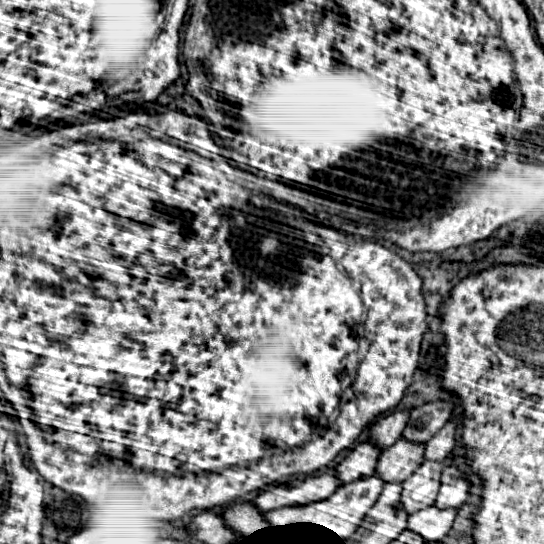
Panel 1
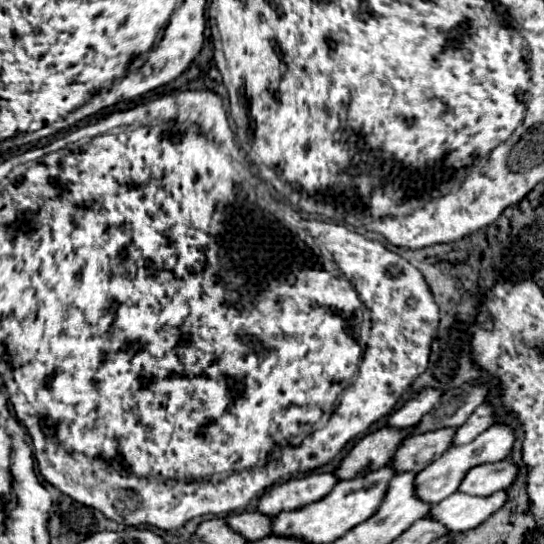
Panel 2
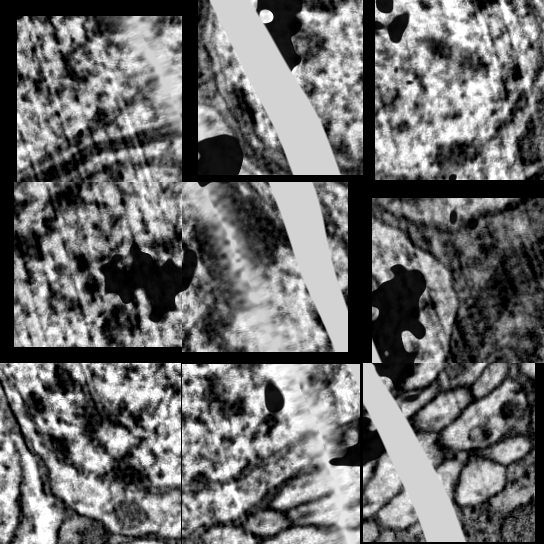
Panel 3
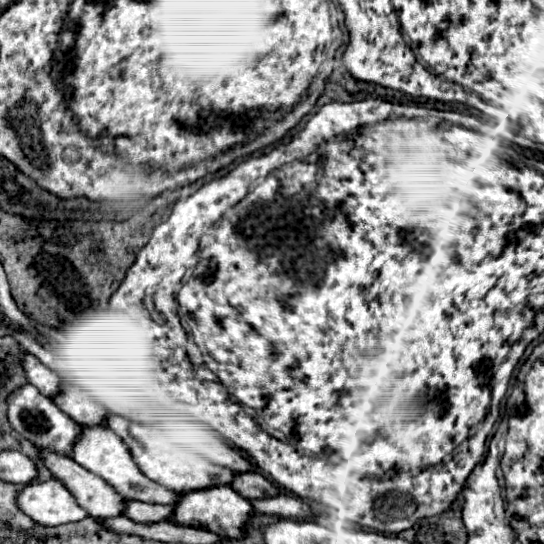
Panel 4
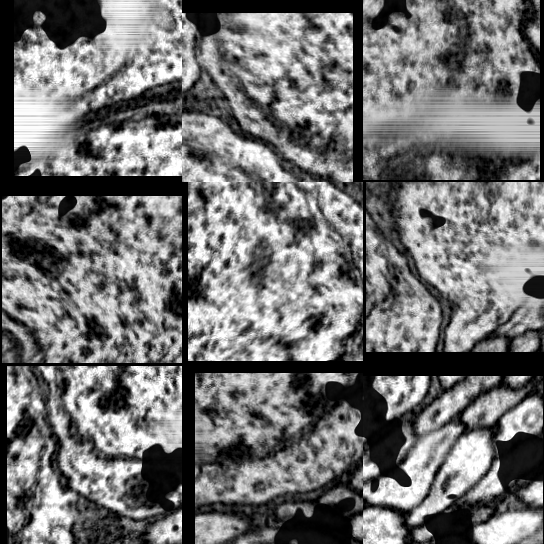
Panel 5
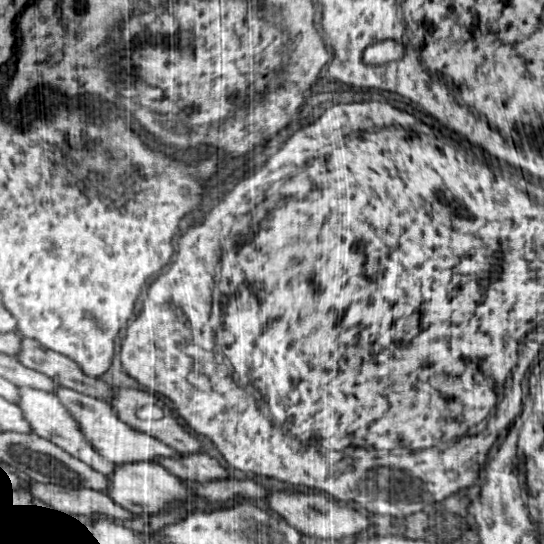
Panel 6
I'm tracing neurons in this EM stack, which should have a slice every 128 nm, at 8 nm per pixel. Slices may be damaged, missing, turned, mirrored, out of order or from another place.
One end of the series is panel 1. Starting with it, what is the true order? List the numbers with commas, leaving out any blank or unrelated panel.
1, 2, 3, 4, 5, 6

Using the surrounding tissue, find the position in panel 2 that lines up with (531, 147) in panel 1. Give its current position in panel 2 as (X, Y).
(537, 145)

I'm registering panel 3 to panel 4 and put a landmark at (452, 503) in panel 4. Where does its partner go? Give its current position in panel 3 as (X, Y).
(78, 507)

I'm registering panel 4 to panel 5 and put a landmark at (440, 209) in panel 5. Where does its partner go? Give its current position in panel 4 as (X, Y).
(104, 211)

